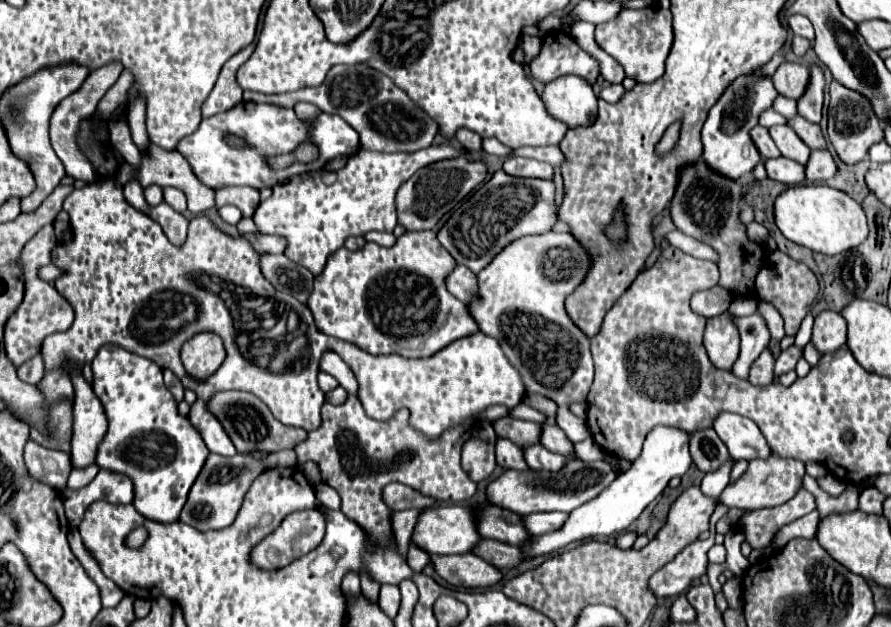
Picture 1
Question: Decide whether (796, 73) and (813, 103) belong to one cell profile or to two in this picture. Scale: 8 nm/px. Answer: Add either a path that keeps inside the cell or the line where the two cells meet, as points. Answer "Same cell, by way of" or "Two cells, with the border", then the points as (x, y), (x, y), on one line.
Two cells, with the border (796, 101), (803, 95), (805, 88), (807, 88), (810, 76), (808, 64)

